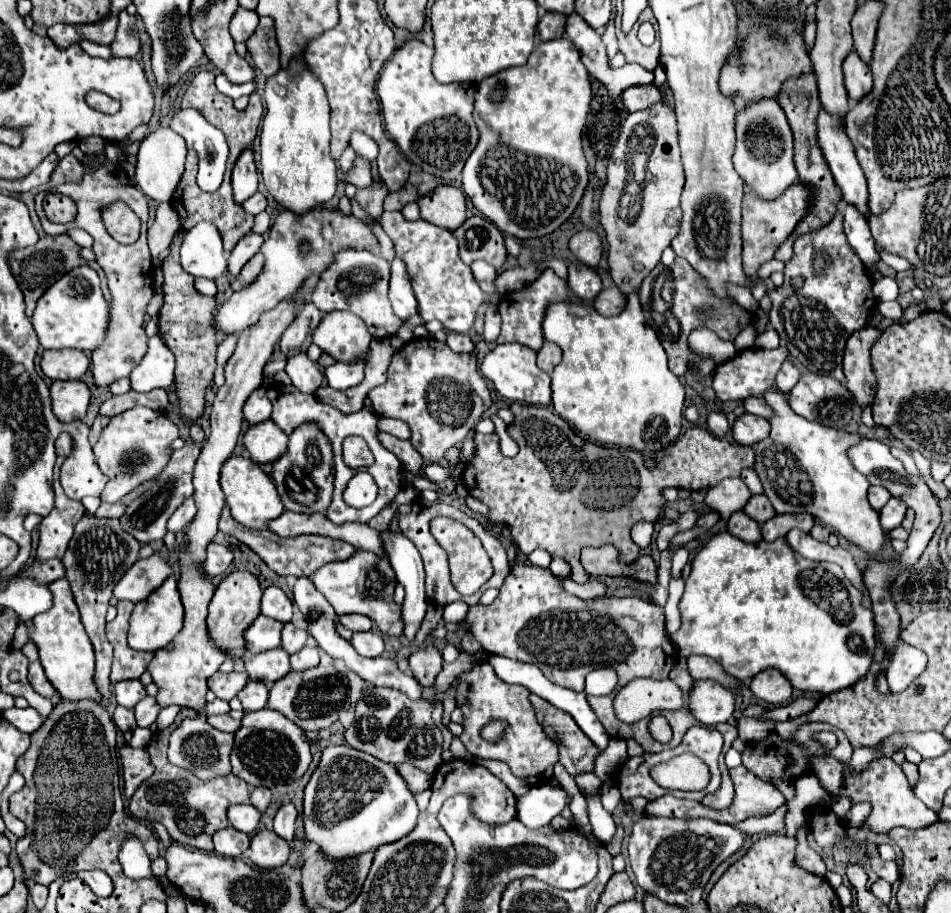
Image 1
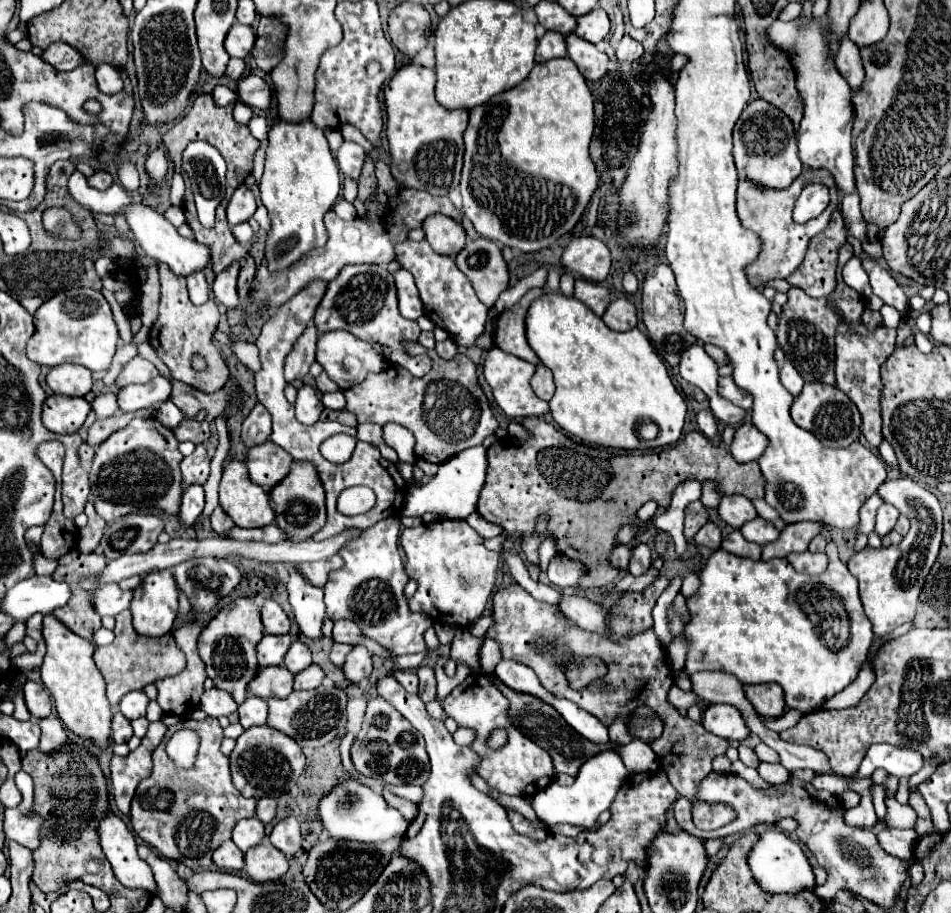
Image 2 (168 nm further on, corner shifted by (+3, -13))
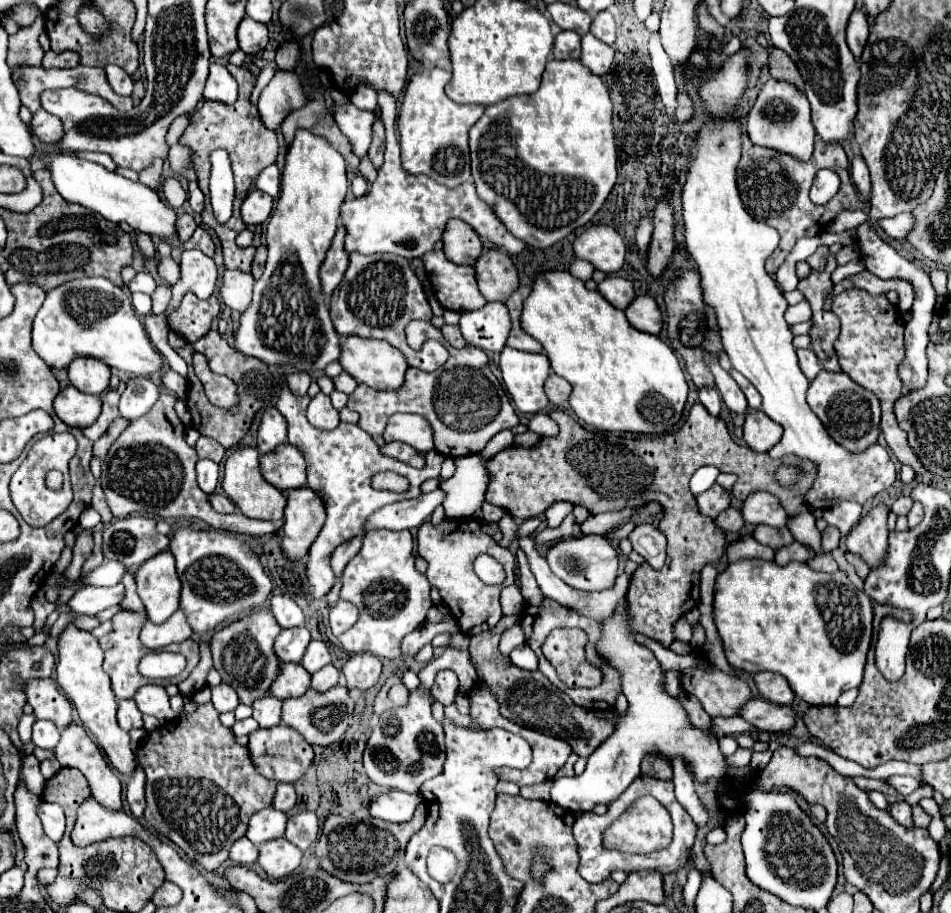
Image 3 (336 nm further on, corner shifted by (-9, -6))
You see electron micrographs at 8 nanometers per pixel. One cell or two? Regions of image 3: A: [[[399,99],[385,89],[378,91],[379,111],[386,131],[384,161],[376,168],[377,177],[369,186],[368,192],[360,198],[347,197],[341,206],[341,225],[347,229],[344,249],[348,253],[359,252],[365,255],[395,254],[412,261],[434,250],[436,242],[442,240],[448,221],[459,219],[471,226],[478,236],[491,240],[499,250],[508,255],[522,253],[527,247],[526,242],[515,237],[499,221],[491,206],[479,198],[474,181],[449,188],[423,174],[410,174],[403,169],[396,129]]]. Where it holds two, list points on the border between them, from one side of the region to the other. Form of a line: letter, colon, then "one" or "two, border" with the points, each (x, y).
A: one

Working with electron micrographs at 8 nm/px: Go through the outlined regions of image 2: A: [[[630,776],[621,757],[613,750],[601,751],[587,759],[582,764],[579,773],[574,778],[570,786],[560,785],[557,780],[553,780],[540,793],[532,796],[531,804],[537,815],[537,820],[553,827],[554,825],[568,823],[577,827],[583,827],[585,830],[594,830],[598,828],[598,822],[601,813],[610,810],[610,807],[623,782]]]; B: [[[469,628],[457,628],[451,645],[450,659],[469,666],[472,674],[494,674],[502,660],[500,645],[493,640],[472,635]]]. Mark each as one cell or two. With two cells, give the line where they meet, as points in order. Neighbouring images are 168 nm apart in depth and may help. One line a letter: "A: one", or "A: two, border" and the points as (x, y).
A: one
B: two, border (484, 638), (477, 654), (479, 672)

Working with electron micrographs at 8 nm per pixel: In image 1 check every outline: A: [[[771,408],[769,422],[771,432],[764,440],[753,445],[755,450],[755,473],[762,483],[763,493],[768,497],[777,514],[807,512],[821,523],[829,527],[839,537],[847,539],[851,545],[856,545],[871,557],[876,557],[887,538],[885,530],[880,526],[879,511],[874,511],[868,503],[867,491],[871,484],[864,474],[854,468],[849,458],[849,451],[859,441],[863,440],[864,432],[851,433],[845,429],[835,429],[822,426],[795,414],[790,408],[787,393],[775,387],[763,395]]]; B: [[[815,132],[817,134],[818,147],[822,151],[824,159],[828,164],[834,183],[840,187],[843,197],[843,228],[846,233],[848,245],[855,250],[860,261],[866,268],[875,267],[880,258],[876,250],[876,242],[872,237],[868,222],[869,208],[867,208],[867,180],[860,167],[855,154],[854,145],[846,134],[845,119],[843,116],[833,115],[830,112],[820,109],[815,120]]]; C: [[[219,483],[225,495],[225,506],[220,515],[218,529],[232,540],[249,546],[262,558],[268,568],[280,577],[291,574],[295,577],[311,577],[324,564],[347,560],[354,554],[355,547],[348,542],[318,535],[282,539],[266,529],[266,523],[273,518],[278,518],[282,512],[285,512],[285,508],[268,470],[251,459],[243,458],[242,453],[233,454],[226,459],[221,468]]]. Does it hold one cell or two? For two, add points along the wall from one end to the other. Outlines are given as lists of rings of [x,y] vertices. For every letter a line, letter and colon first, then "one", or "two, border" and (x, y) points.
A: one
B: two, border (844, 203), (851, 203), (867, 216)
C: two, border (226, 504), (230, 514), (236, 520), (252, 528), (265, 529)

